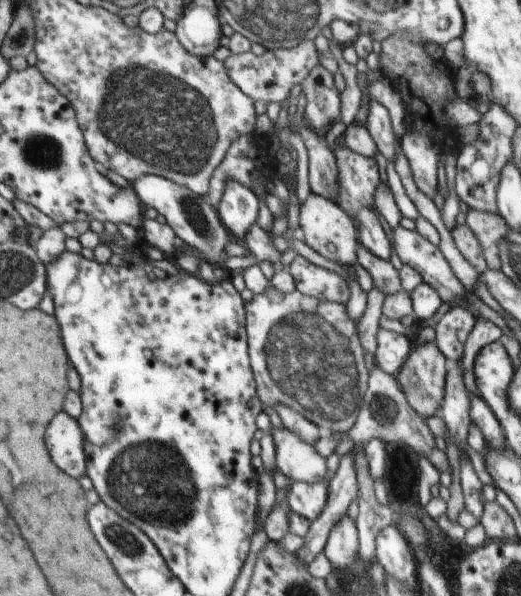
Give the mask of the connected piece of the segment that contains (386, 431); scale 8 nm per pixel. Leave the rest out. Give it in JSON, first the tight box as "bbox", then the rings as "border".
{"bbox":[339,360,451,473],"border":[[[374,360],[374,365],[373,368],[370,372],[370,376],[368,378],[368,387],[366,390],[366,393],[364,394],[364,402],[363,406],[359,411],[357,420],[355,421],[355,424],[351,427],[351,430],[348,430],[347,433],[339,432],[340,437],[343,438],[346,434],[349,434],[351,438],[354,441],[354,444],[357,446],[359,444],[367,444],[371,439],[378,438],[380,441],[383,441],[385,443],[394,443],[394,442],[404,442],[407,444],[407,446],[410,446],[418,455],[421,457],[427,457],[433,466],[439,470],[439,472],[450,472],[451,473],[451,464],[449,463],[449,459],[447,459],[447,454],[445,451],[437,449],[437,444],[435,443],[435,436],[433,433],[431,433],[431,430],[429,427],[427,427],[427,424],[425,421],[411,408],[411,405],[407,402],[405,393],[401,390],[400,384],[398,383],[397,376],[389,374],[388,372],[385,372],[379,365],[375,365],[375,360]]]}

